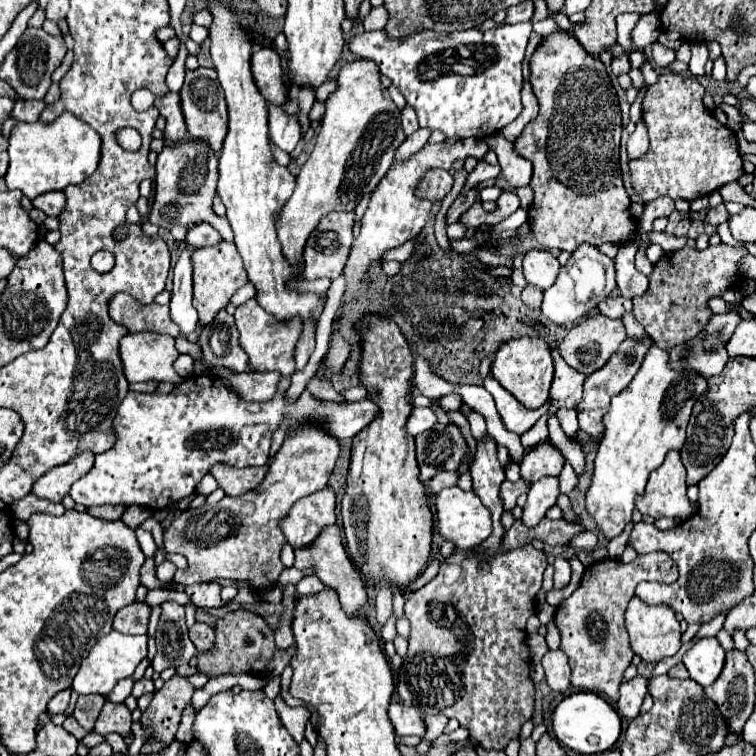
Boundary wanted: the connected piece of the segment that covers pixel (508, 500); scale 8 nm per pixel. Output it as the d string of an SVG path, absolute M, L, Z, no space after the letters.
M504 481L500 491L502 491L502 505L504 505L504 511L510 511L514 505L516 505L516 499L522 495L522 493L528 493L528 485L524 481Z

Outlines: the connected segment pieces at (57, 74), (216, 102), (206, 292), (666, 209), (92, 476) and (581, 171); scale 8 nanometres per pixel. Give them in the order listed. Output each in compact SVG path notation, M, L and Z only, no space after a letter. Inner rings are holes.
M68 51L68 53L66 53L66 57L64 57L61 65L52 74L53 82L59 83L59 81L62 79L62 77L64 77L64 75L69 71L70 63L72 63L72 57L74 57L74 53L72 53L72 51Z
M196 69L196 71L186 71L186 81L180 91L182 97L182 111L186 119L188 133L194 141L206 141L212 151L220 151L226 131L228 131L228 111L226 111L226 101L224 101L224 91L218 83L216 71L214 69Z
M222 241L216 247L196 249L192 253L192 263L194 263L194 307L198 311L200 327L204 327L210 321L214 321L214 317L218 315L220 309L224 309L228 305L234 291L248 283L248 277L246 277L244 265L242 265L242 257L238 255L234 243Z
M660 196L644 206L644 211L638 221L639 227L650 234L653 231L653 221L659 217L668 217L674 210L674 200L668 196Z
M202 373L202 375L190 375L184 377L168 395L160 393L134 393L128 391L126 399L120 403L118 413L114 417L114 429L118 431L118 441L110 451L104 451L96 455L94 467L74 481L70 487L70 497L74 503L84 507L94 505L142 505L150 507L154 511L166 509L174 505L176 501L188 497L194 493L200 479L212 471L216 463L224 463L230 467L260 467L268 463L268 451L274 431L288 419L288 429L294 431L302 427L302 423L314 423L322 429L326 429L328 435L334 435L334 439L352 439L356 433L362 431L374 417L378 417L378 407L370 399L362 399L356 403L334 403L334 401L322 401L312 397L308 391L302 391L302 395L294 403L284 401L284 393L276 391L276 395L266 401L244 401L238 397L234 389L230 389L218 375L214 373Z
M556 31L532 55L530 83L540 113L522 129L514 141L514 151L534 165L530 181L534 201L528 209L528 225L534 237L546 249L570 253L582 243L620 245L634 241L638 223L632 221L628 211L630 197L622 183L618 155L622 119L616 89L606 67L574 35ZM536 207L540 207L538 213Z

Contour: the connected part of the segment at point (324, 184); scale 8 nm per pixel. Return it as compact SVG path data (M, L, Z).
M356 59L352 63L346 63L338 73L338 87L330 97L326 99L326 113L322 117L322 127L316 139L316 147L306 161L306 165L300 169L296 177L296 189L294 195L288 199L288 203L282 207L282 211L276 217L278 227L278 239L282 243L284 255L290 259L292 265L302 261L302 251L306 245L308 235L316 227L318 219L328 215L330 211L354 211L354 207L362 201L364 195L374 191L374 187L380 183L380 179L390 169L396 149L406 139L400 119L400 111L394 105L394 101L388 97L388 91L380 83L380 69L370 59Z

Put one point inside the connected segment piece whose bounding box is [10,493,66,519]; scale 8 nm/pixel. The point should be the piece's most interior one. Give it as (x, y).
(23, 508)

